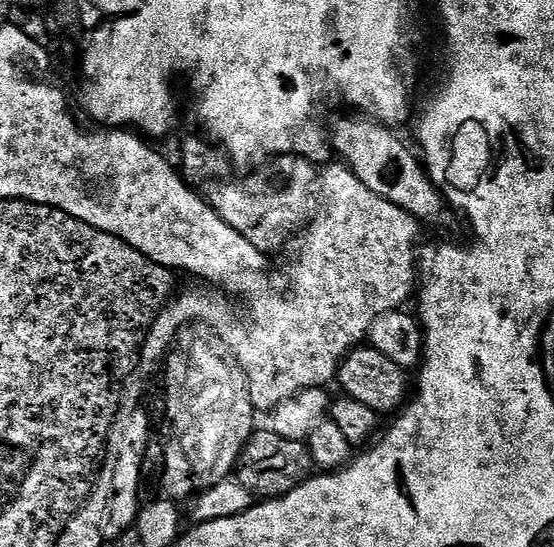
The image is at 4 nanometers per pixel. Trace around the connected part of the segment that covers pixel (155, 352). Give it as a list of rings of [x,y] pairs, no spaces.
[[[330,165],[326,166],[328,169],[322,170],[325,212],[316,216],[302,234],[303,246],[299,249],[299,261],[293,262],[287,269],[287,293],[280,297],[256,296],[249,309],[240,310],[231,302],[234,300],[230,296],[215,289],[199,287],[203,289],[191,289],[183,294],[180,292],[156,314],[140,349],[135,370],[124,381],[124,388],[131,389],[133,400],[141,400],[144,386],[158,373],[160,376],[180,331],[203,324],[233,354],[234,360],[241,363],[247,375],[251,402],[255,404],[256,410],[276,409],[285,399],[301,391],[330,386],[330,381],[332,384],[336,380],[339,364],[344,357],[368,340],[374,321],[387,312],[402,310],[410,297],[412,300],[417,289],[415,265],[417,269],[421,223],[413,215],[401,211],[401,207],[389,203],[389,199],[381,199],[381,195],[369,191],[369,187],[365,187],[365,183],[361,183],[361,179],[357,179],[357,175],[346,165]]]

